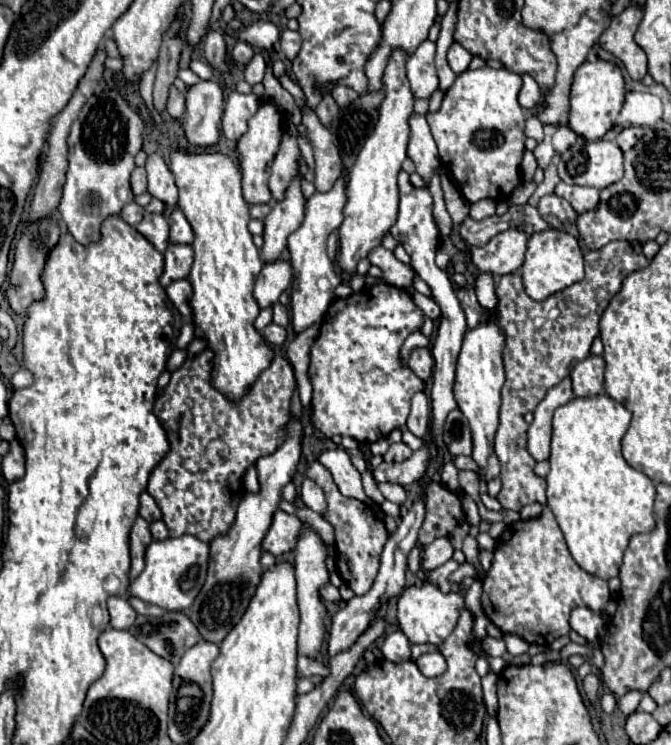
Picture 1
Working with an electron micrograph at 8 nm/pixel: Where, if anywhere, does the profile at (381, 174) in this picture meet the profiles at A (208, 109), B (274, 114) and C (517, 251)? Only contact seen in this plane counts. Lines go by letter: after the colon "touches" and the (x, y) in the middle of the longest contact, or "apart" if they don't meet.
A: apart
B: apart
C: apart

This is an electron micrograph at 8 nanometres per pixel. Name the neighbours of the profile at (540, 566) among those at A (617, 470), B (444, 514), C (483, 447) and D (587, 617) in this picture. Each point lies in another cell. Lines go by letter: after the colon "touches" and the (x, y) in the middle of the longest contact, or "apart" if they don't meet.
A: touches (568, 548)
B: apart
C: apart
D: touches (579, 607)

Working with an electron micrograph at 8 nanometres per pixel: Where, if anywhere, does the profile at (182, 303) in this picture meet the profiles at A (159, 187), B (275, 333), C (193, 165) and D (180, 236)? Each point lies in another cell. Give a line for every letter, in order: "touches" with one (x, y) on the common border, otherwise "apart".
A: apart
B: apart
C: touches (190, 298)
D: apart

